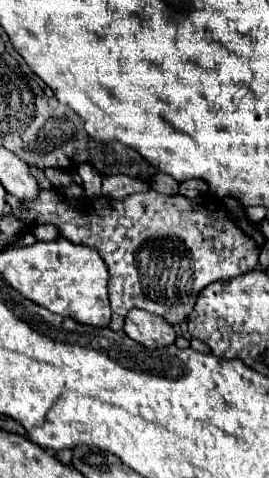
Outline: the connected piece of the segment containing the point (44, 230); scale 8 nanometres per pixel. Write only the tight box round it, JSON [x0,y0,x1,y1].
[33,225,61,241]

